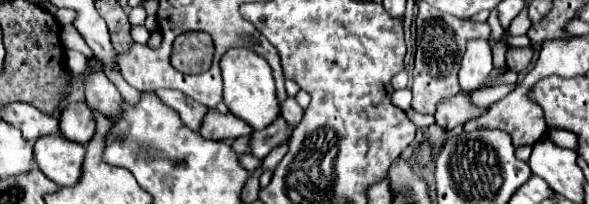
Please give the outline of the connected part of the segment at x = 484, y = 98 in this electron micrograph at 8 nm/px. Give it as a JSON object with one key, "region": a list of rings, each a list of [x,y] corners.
{"region":[[[513,83],[511,85],[498,85],[474,91],[471,95],[471,102],[478,107],[489,107],[494,102],[508,95],[517,86],[517,83]]]}

